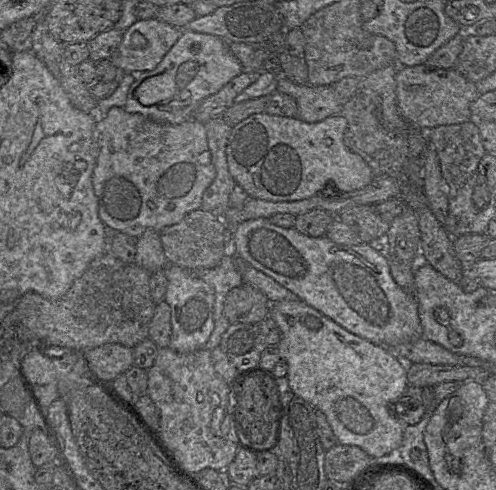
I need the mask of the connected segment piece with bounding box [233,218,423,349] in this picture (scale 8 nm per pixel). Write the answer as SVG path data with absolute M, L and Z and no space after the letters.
M268 218L251 219L236 225L233 227L233 237L236 256L273 278L301 301L349 332L389 349L423 337L417 299L413 293L407 292L395 282L387 255L377 245L362 243L345 246L333 242L325 235L314 238L300 233L294 227L279 227Z

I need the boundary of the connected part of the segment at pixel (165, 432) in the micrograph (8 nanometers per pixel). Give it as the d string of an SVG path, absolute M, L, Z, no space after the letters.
M169 347L160 348L153 366L147 373L147 395L154 402L160 416L158 434L181 466L191 473L204 469L226 470L240 446L236 442L230 384L215 371L211 351L199 349L178 353Z

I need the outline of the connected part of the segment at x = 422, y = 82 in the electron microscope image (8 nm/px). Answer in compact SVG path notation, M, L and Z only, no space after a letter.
M422 64L412 67L399 66L396 73L399 112L409 124L422 131L471 121L470 106L479 95L475 83L454 68L442 69Z

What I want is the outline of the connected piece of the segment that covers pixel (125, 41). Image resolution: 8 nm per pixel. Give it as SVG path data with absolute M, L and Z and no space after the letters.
M158 18L138 20L123 32L123 38L109 60L120 73L139 73L154 69L182 35L182 30Z

